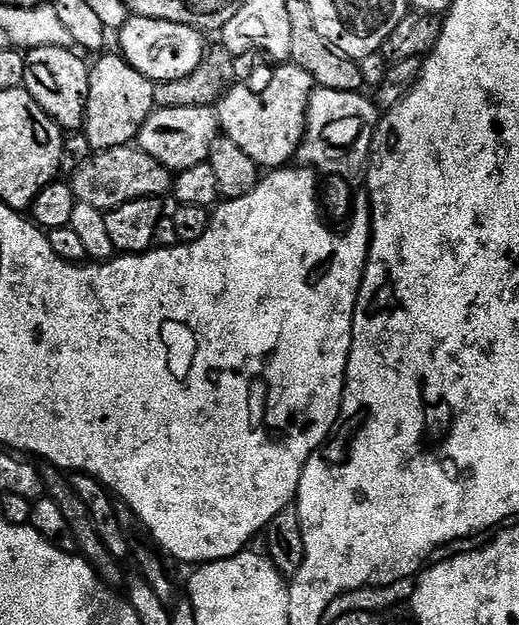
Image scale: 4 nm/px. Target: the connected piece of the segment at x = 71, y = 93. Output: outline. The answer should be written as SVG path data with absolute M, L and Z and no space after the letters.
M42 46L36 50L28 50L25 54L27 63L22 89L26 90L29 96L33 96L36 104L67 132L78 131L84 125L87 112L89 66L78 56L80 57L74 49L67 46Z

